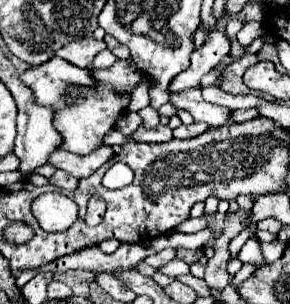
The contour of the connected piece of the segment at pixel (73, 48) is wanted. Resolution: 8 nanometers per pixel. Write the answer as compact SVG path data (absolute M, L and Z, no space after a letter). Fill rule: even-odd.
M86 37L86 39L72 41L72 43L64 45L62 49L56 51L56 55L62 57L64 61L72 63L72 65L90 67L90 65L92 65L92 59L94 59L102 49L106 49L106 43L104 43L104 41L96 41L96 39L92 39L92 37Z

